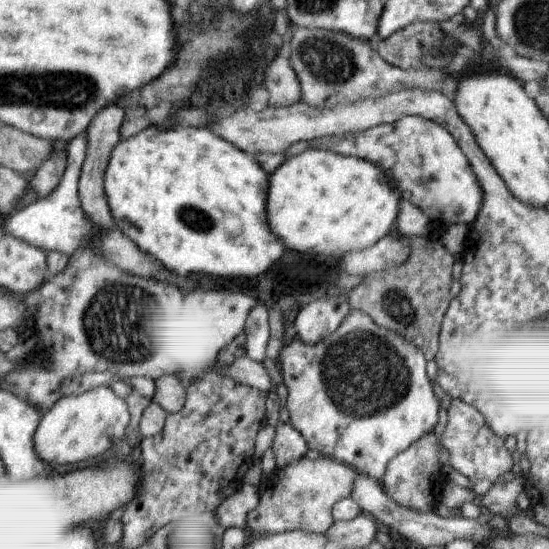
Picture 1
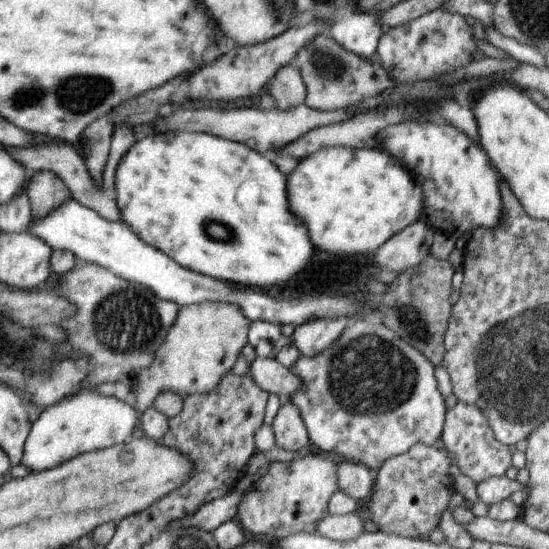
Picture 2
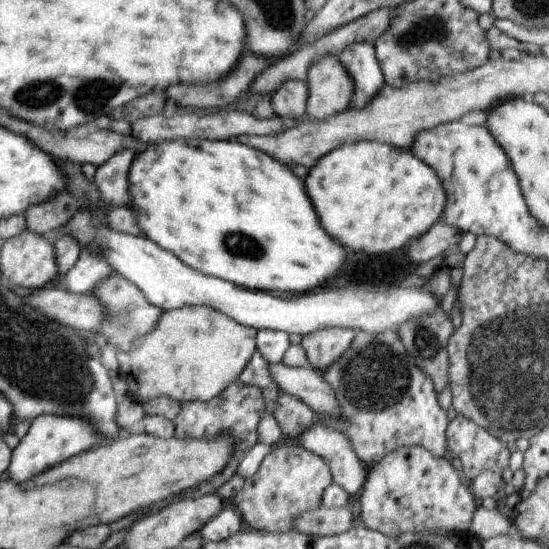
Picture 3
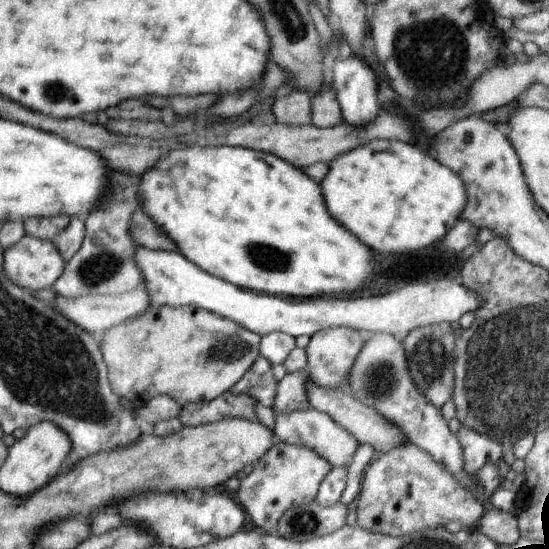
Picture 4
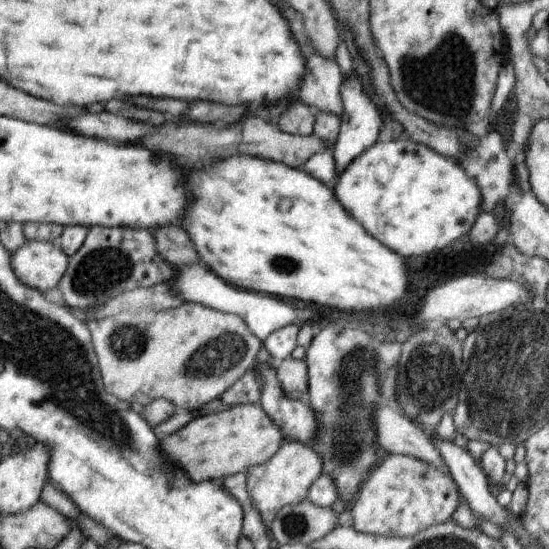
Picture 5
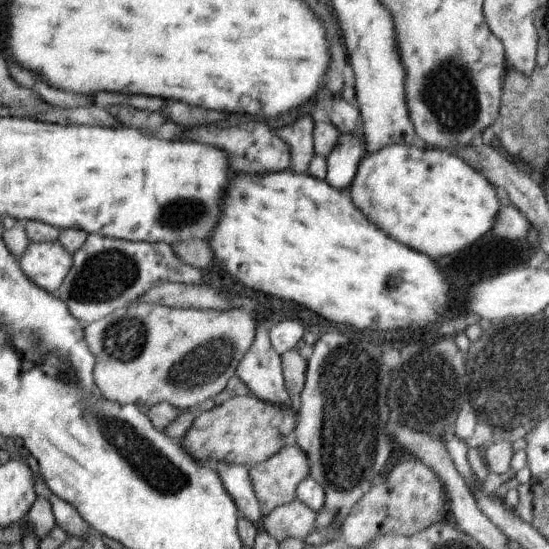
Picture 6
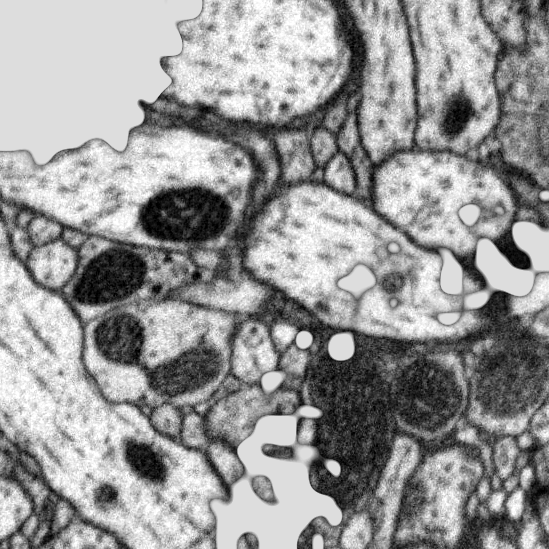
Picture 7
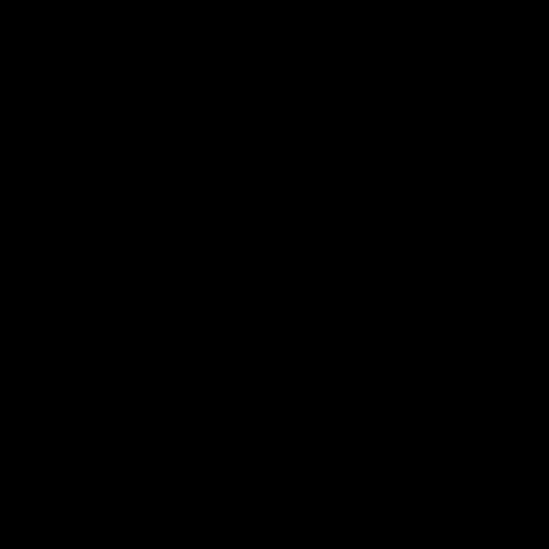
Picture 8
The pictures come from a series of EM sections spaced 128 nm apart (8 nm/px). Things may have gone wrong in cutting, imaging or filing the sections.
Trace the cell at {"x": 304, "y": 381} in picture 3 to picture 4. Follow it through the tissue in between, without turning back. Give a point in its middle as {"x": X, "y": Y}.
{"x": 364, "y": 424}

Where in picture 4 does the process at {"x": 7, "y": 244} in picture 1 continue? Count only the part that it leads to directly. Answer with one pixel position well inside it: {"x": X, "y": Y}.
{"x": 35, "y": 265}

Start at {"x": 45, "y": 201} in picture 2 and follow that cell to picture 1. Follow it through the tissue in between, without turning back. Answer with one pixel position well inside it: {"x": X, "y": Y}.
{"x": 48, "y": 176}

